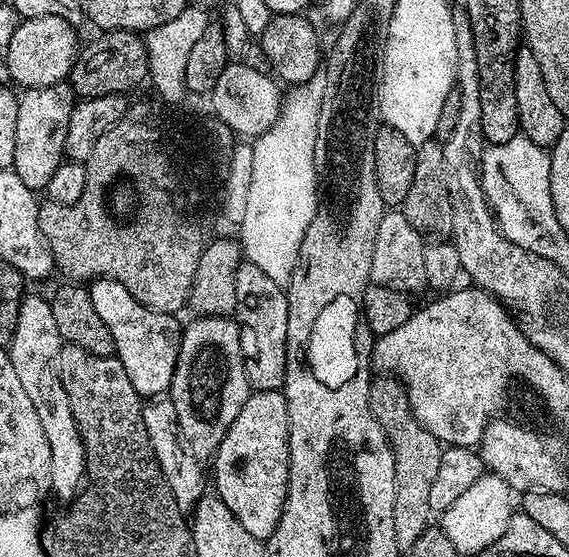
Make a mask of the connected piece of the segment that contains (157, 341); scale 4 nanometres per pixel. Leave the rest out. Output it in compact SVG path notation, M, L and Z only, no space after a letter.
M92 280L89 291L93 298L93 307L101 322L109 326L109 334L113 334L115 343L115 355L118 356L121 366L125 366L125 374L129 374L129 382L133 382L133 390L137 390L140 397L159 398L171 387L171 379L177 366L177 354L179 353L179 338L181 335L181 324L175 321L176 317L169 312L158 312L133 298L125 286L116 280Z

